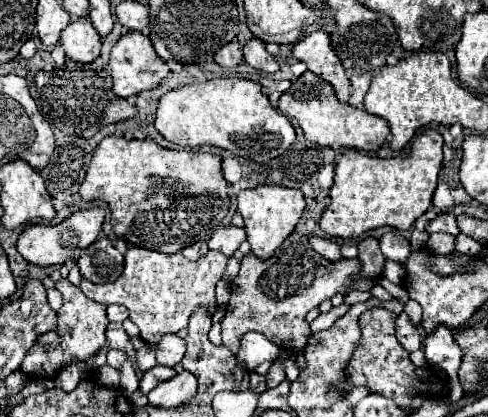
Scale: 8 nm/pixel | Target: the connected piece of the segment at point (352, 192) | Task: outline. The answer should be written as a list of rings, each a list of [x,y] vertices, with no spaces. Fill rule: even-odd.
[[[424,130],[404,158],[372,158],[360,150],[346,150],[336,162],[334,186],[330,188],[330,206],[320,218],[320,228],[338,238],[356,238],[380,226],[408,230],[428,208],[438,186],[442,168],[442,134]]]

